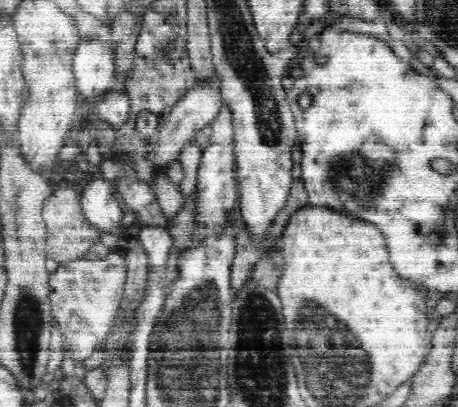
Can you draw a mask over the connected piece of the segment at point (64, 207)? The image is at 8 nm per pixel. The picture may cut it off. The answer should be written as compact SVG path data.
M53 187L51 195L44 201L42 210L43 222L46 224L46 257L64 263L81 258L87 248L98 241L100 232L93 226L81 206L81 194L77 187Z

